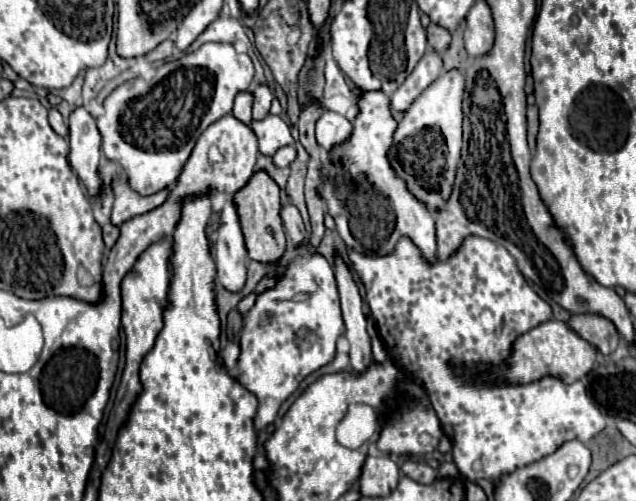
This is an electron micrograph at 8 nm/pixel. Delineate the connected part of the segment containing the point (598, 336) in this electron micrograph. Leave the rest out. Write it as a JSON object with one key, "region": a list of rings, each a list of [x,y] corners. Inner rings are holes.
{"region":[[[572,315],[568,327],[582,339],[586,339],[602,355],[614,353],[620,343],[616,327],[600,315]]]}

